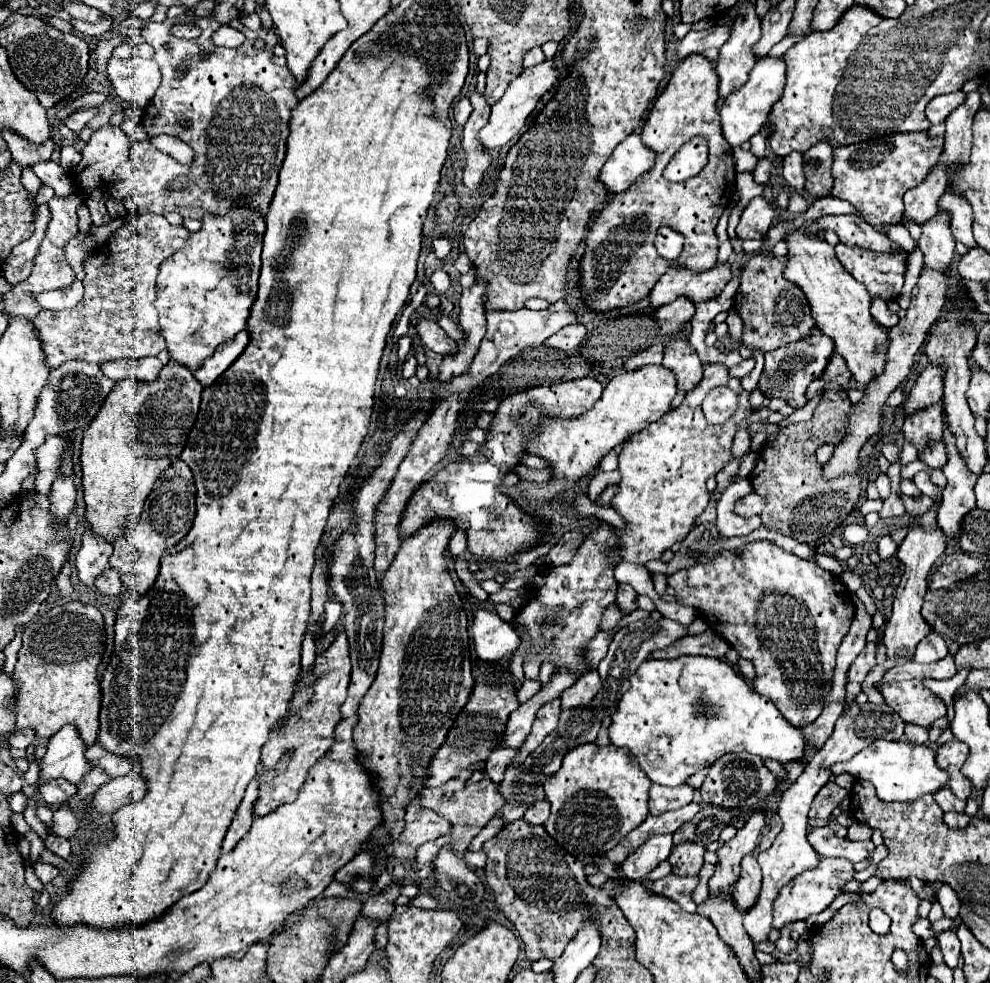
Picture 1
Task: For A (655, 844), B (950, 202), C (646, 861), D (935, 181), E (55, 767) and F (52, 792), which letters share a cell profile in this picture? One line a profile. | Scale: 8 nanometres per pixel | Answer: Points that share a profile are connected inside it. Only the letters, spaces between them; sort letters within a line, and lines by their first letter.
A C
B
D
E
F

